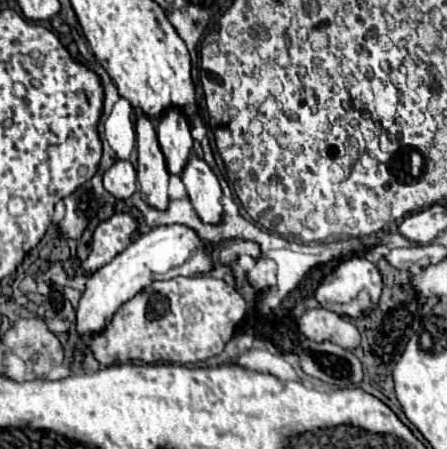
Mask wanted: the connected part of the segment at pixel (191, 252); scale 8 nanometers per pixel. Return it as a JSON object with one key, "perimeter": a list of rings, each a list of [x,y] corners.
{"perimeter":[[[180,224],[154,228],[148,234],[134,240],[124,252],[114,256],[100,270],[90,274],[90,278],[86,282],[86,290],[78,304],[78,316],[76,316],[78,332],[94,334],[94,332],[104,330],[106,324],[112,320],[114,312],[124,302],[128,302],[132,296],[136,296],[142,288],[150,286],[152,282],[208,272],[214,268],[214,264],[216,264],[216,260],[204,252],[204,242],[196,236],[194,230],[180,226]]]}

